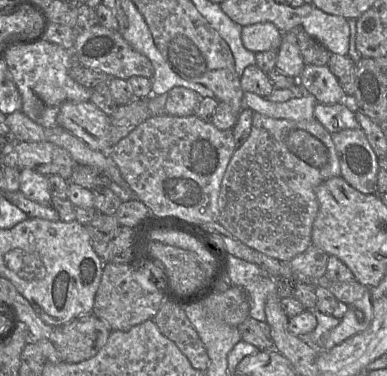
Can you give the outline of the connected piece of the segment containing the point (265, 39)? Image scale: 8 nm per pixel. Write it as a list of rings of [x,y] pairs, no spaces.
[[[262,22],[244,26],[241,32],[241,39],[247,50],[257,53],[278,50],[283,35],[271,22]]]

